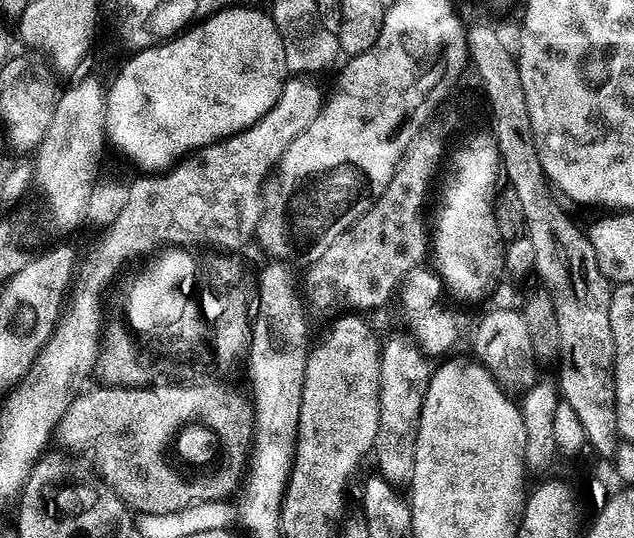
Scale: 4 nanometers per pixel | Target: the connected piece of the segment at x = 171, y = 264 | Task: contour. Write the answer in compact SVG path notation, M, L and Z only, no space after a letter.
M173 245L168 249L156 252L143 269L139 270L125 285L121 299L122 318L129 334L137 336L139 341L157 339L163 331L174 331L183 323L183 315L187 315L187 307L197 300L192 294L197 283L196 258L186 255L182 246Z

